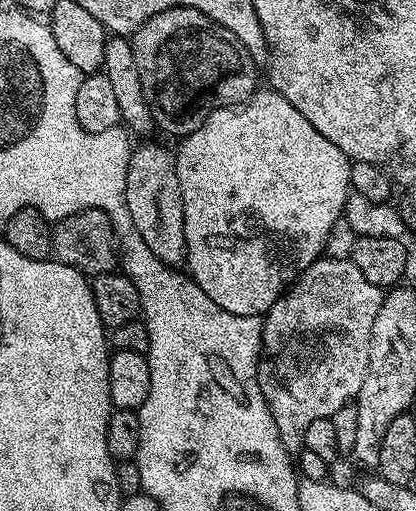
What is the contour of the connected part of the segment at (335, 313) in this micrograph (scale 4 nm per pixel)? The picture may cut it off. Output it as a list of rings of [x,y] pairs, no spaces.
[[[321,257],[296,278],[263,316],[264,348],[258,372],[259,385],[274,423],[286,426],[289,446],[303,446],[306,427],[310,427],[310,423],[332,418],[338,410],[355,400],[369,367],[370,333],[383,294],[383,290],[374,287],[351,259]]]

